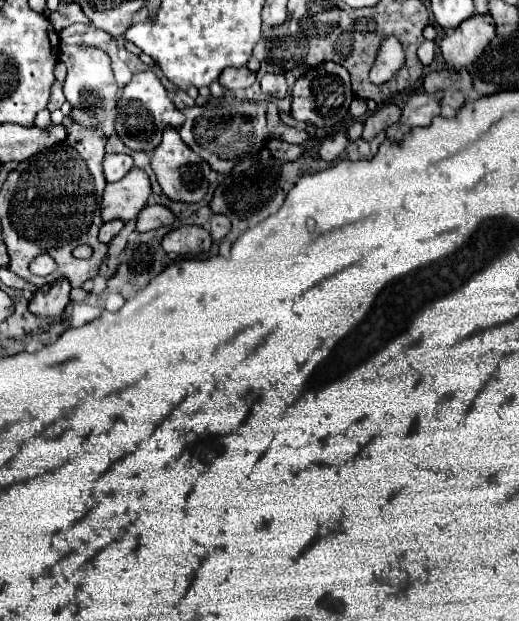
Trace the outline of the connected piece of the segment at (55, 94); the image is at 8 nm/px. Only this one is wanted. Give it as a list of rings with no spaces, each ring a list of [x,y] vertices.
[[[56,80],[55,83],[53,84],[53,87],[51,87],[51,97],[46,108],[50,112],[53,112],[56,109],[60,109],[65,101],[66,98],[63,94],[62,83]]]

